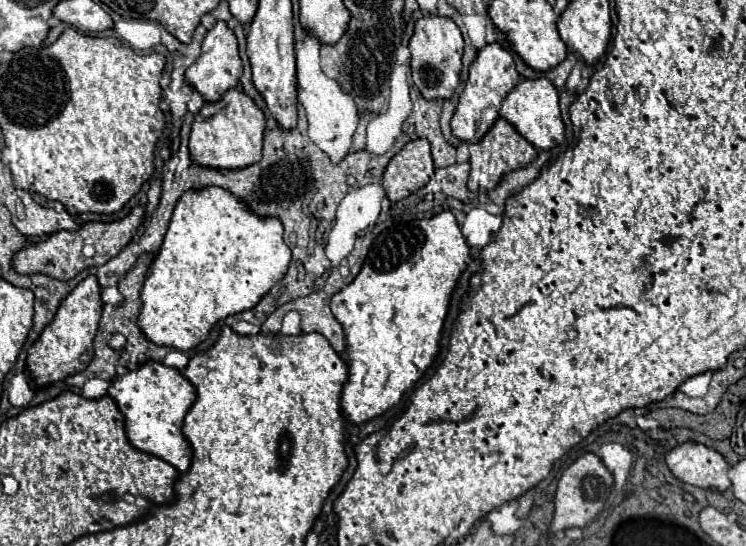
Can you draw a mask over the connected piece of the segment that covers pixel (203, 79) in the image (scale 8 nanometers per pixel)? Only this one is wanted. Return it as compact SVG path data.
M218 21L214 25L214 29L210 29L202 41L202 53L200 57L186 69L184 73L184 81L186 85L190 85L192 89L196 89L204 101L214 103L218 101L228 89L234 89L240 81L242 75L242 61L238 55L238 41L232 33L232 29L228 29L228 25L224 21Z

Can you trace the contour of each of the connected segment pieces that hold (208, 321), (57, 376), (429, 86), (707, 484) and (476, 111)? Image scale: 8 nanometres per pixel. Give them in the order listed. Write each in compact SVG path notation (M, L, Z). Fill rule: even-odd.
M208 187L196 193L184 193L170 219L162 249L148 269L140 295L142 311L138 315L138 327L142 329L144 337L156 345L188 351L208 337L216 321L252 309L260 297L264 297L272 285L284 277L290 259L292 253L282 239L282 223L278 217L256 217L244 205L244 201L236 201L236 197L232 197L232 193L226 189Z
M86 277L68 293L68 297L60 303L54 321L44 327L38 341L28 349L26 357L26 369L30 373L30 379L34 381L36 389L42 389L44 385L52 385L56 381L66 379L68 375L80 373L88 367L92 359L92 341L98 331L98 321L102 313L102 299L100 299L100 287L96 277Z
M422 17L416 23L414 35L408 43L408 49L412 53L410 71L412 71L412 81L424 99L450 99L454 95L454 89L458 87L460 81L462 47L464 47L462 33L450 19Z
M684 443L666 455L666 465L672 475L688 485L726 491L730 487L726 459L704 445Z
M498 43L486 45L476 55L474 63L470 65L468 83L466 83L462 95L460 95L454 117L450 121L454 137L458 137L464 143L478 143L488 133L488 129L496 123L504 97L518 85L518 81L520 81L520 77L518 77L516 67L514 67L512 53L504 47L500 47Z

